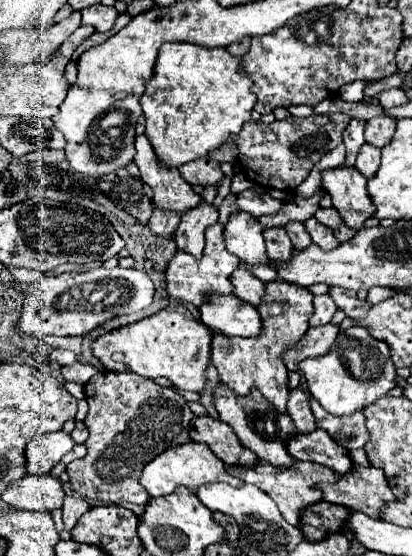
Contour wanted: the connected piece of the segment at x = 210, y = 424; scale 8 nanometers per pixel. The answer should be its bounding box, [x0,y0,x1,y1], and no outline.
[190,416,258,466]

